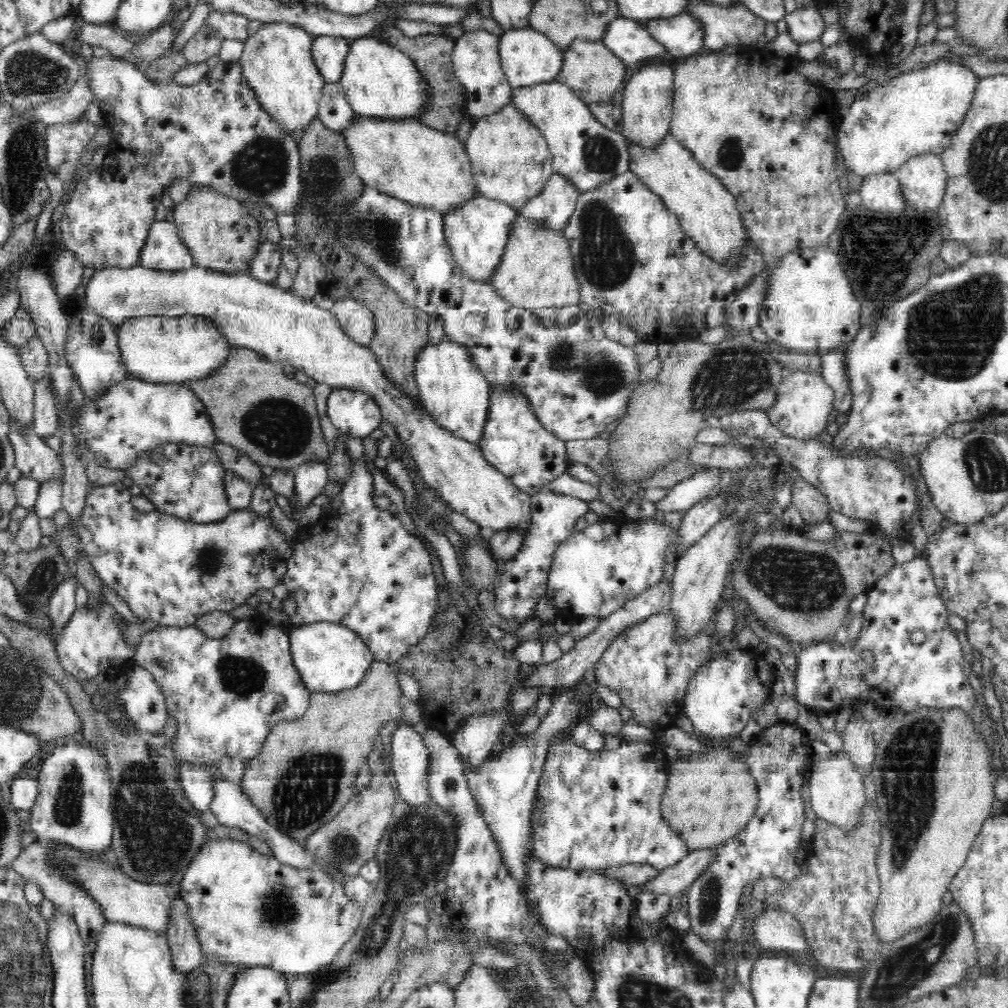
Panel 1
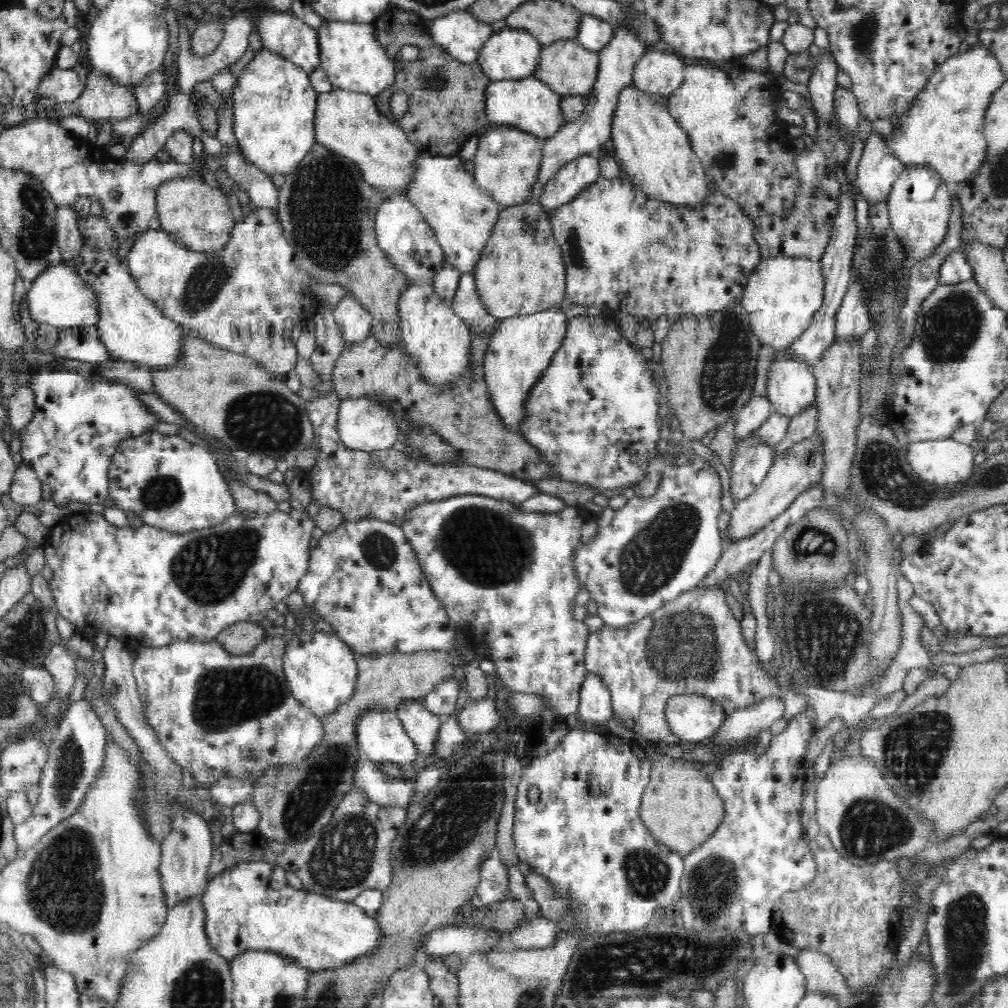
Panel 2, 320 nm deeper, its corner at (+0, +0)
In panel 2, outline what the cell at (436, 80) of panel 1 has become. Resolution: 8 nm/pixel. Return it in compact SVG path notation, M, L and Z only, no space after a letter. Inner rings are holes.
M390 4L386 11L373 20L372 25L375 28L378 42L385 48L385 52L391 57L396 66L394 84L387 91L383 91L374 97L377 108L384 116L393 119L394 117L390 110L392 94L401 92L408 95L408 110L404 112L402 118L396 120L396 125L406 132L408 141L415 144L416 148L422 150L423 153L431 153L432 156L458 155L460 149L470 138L475 135L480 136L482 132L490 128L488 117L485 114L485 94L488 83L492 81L484 74L480 65L476 63L464 64L460 60L451 57L444 47L433 41L428 32L429 21L413 12L405 11L403 8ZM434 54L436 54L436 62L434 62L434 58L430 60L430 70L434 70L434 64L436 64L438 72L436 74L414 74L414 66L418 66L422 70L426 66L424 58L428 60Z

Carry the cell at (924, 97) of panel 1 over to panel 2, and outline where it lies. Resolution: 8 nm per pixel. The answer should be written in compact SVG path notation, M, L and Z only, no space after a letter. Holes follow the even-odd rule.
M982 44L955 54L929 77L925 90L904 113L900 128L888 140L892 154L908 166L928 166L947 184L968 181L982 164L986 153L984 116L992 96L1005 82L1001 65Z

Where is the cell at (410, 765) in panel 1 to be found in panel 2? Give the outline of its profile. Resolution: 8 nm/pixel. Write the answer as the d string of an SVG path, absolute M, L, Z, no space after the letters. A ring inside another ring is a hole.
M395 710L364 711L356 723L356 744L360 756L375 763L408 764L419 755Z

